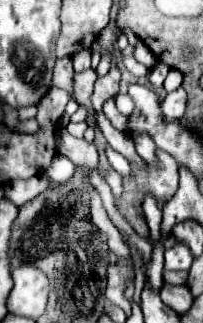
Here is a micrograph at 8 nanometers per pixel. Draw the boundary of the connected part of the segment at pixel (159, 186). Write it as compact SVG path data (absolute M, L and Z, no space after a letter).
M157 150L157 158L159 158L159 164L161 164L159 168L149 166L149 170L143 172L143 170L139 170L139 168L135 168L135 166L131 164L131 168L133 168L133 172L135 172L135 178L133 178L133 180L123 180L125 192L123 192L123 204L121 204L119 212L127 218L127 222L129 222L129 224L135 228L135 232L141 234L141 236L147 236L147 234L149 234L149 228L147 228L147 224L137 216L137 212L135 212L135 200L137 200L137 198L143 200L145 192L151 192L157 200L161 200L161 198L169 200L169 198L177 192L179 174L177 174L177 162L175 162L175 158L171 158L169 154L165 154L165 152L161 152L161 150Z

